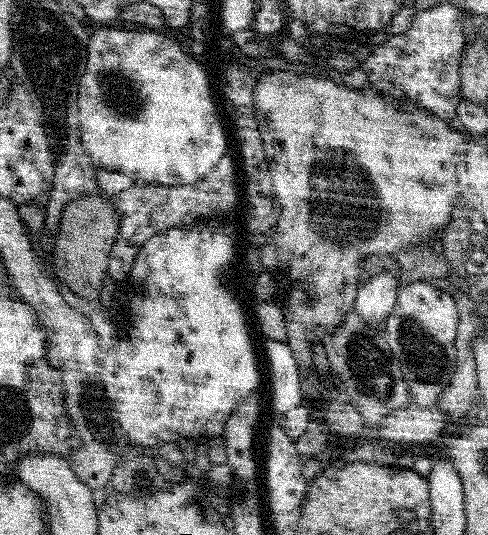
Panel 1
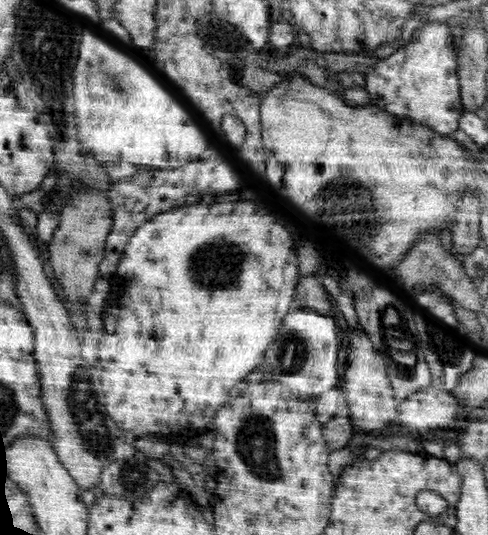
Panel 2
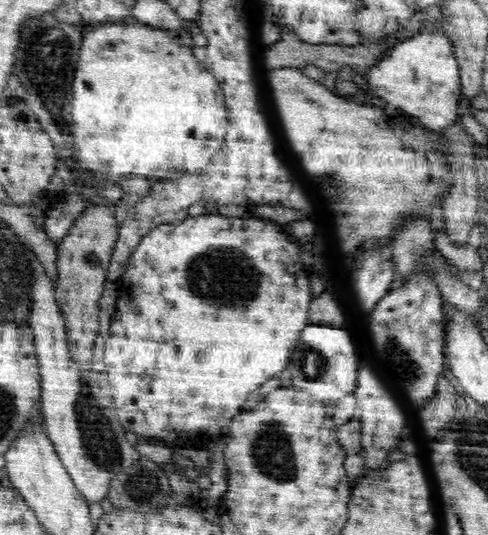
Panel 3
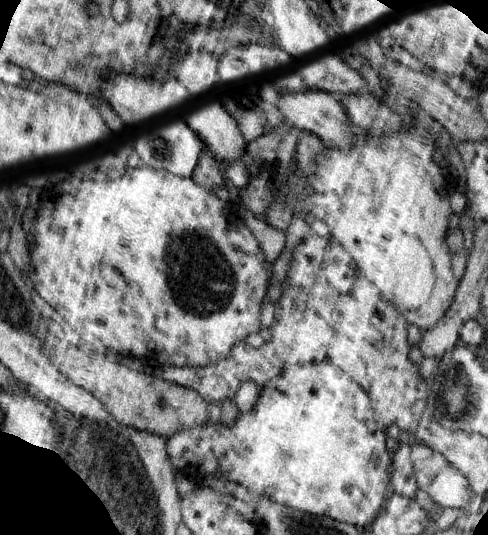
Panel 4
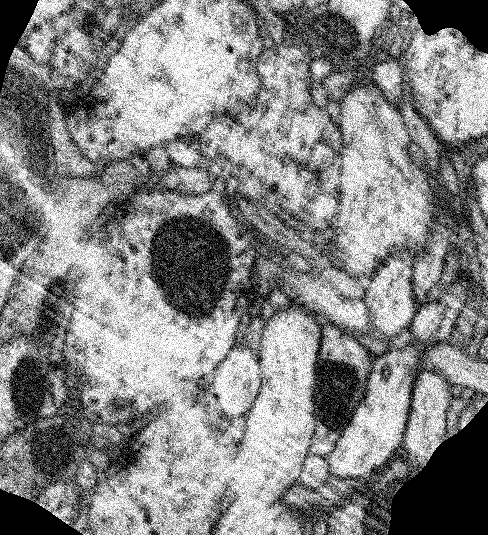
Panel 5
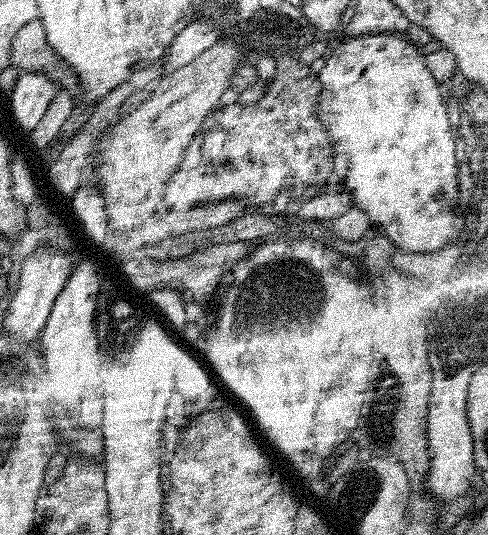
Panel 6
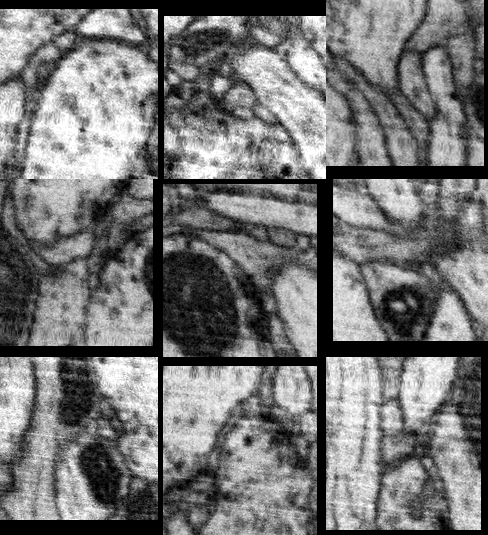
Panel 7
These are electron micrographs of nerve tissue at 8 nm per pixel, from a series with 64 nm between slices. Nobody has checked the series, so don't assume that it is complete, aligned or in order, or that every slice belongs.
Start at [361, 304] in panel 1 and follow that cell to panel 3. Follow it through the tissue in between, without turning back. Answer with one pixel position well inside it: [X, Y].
[365, 287]

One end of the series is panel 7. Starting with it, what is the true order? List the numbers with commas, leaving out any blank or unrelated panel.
7, 6, 5, 4, 3, 2, 1

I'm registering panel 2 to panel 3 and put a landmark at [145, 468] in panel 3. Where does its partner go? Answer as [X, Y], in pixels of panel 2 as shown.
[139, 463]

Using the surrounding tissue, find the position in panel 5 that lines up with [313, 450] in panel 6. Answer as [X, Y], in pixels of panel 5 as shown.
[88, 374]

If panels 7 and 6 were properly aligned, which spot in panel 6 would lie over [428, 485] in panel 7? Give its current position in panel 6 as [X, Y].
[56, 483]

